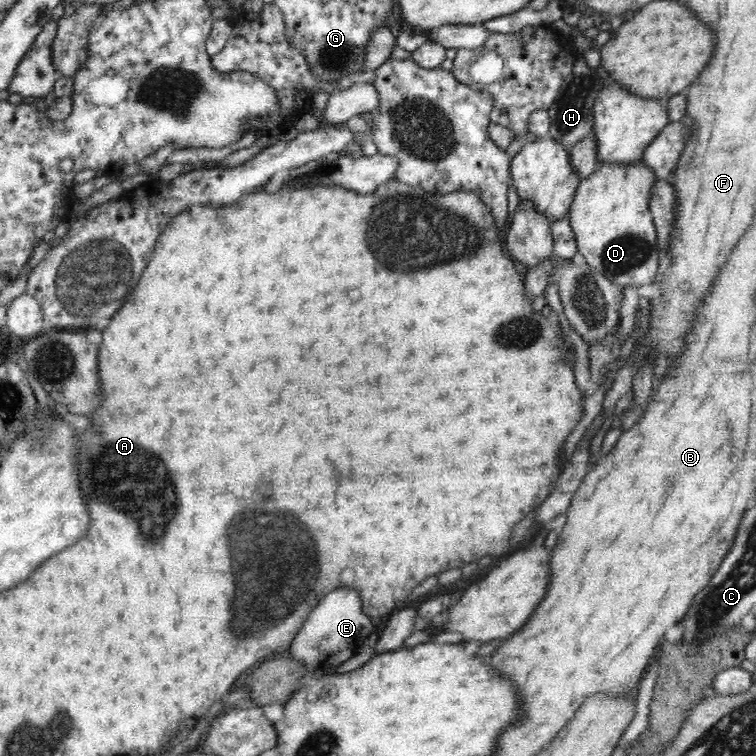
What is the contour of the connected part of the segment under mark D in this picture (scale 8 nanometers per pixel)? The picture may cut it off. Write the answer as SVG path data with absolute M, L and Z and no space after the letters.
M605 162L598 166L594 174L578 184L574 200L568 208L566 217L576 239L576 250L594 270L620 287L628 284L637 287L652 284L658 273L658 238L648 202L652 184L657 179L654 171L642 162L635 165Z

